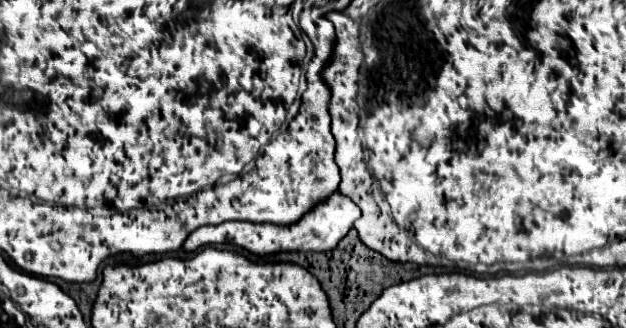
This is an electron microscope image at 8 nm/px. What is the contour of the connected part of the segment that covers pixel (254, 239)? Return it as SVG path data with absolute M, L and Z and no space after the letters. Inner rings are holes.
M335 192L325 200L325 204L319 204L313 212L307 212L297 224L289 226L277 226L277 224L217 224L217 226L205 226L197 228L189 240L185 240L183 250L185 252L195 252L201 246L211 246L211 244L223 244L231 242L235 246L243 246L255 256L269 256L277 252L327 252L333 250L343 236L353 228L353 222L359 218L359 208L353 200L347 196L341 196Z

